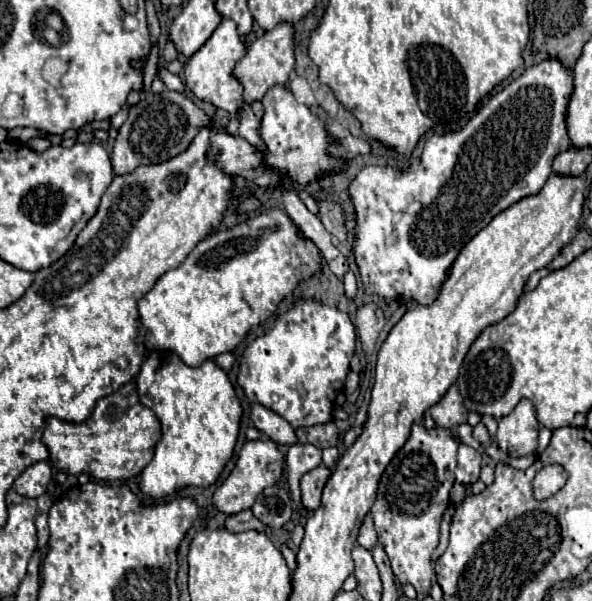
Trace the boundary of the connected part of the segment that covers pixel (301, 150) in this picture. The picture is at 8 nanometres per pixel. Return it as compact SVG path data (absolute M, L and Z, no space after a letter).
M272 86L262 98L264 116L262 116L262 138L268 146L266 162L276 168L276 172L286 182L306 184L316 176L324 174L324 170L340 168L340 156L330 156L328 146L332 144L330 134L326 132L320 118L316 118L308 106L294 100L292 92L284 86Z

